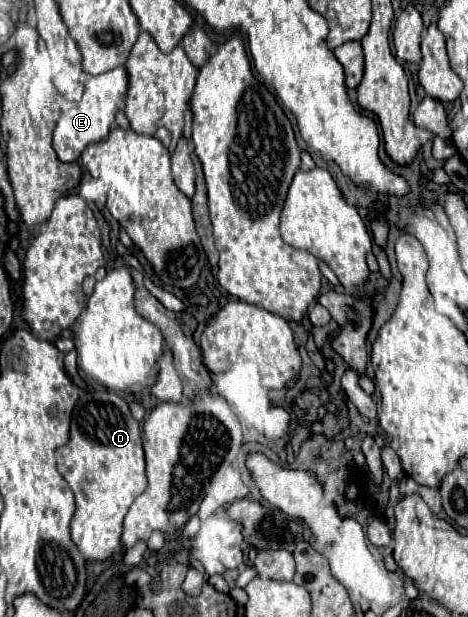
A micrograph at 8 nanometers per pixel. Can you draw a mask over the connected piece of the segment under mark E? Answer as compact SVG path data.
M119 66L109 72L91 76L85 84L83 98L79 102L63 104L61 118L57 120L57 126L53 132L53 148L59 156L59 160L75 162L81 156L81 152L85 150L85 146L99 142L109 134L109 130L115 122L115 114L125 108L127 90L129 90L129 74L127 74L125 66Z

